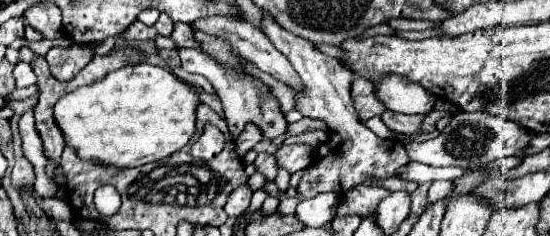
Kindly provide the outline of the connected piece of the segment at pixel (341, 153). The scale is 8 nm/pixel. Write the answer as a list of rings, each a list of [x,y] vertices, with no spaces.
[[[272,17],[260,19],[262,33],[270,39],[270,43],[292,63],[296,73],[302,77],[308,91],[304,95],[296,95],[296,109],[310,119],[322,119],[330,129],[330,139],[320,147],[320,151],[328,151],[324,157],[324,169],[308,169],[308,173],[302,175],[296,191],[300,199],[312,199],[318,193],[334,191],[338,197],[342,197],[346,191],[376,179],[390,179],[396,175],[396,171],[410,163],[406,149],[400,139],[396,139],[396,161],[392,157],[392,139],[380,139],[374,135],[360,119],[350,99],[350,85],[354,81],[354,75],[348,75],[344,67],[340,67],[340,59],[328,57],[314,49],[314,45],[284,27],[280,27]]]

